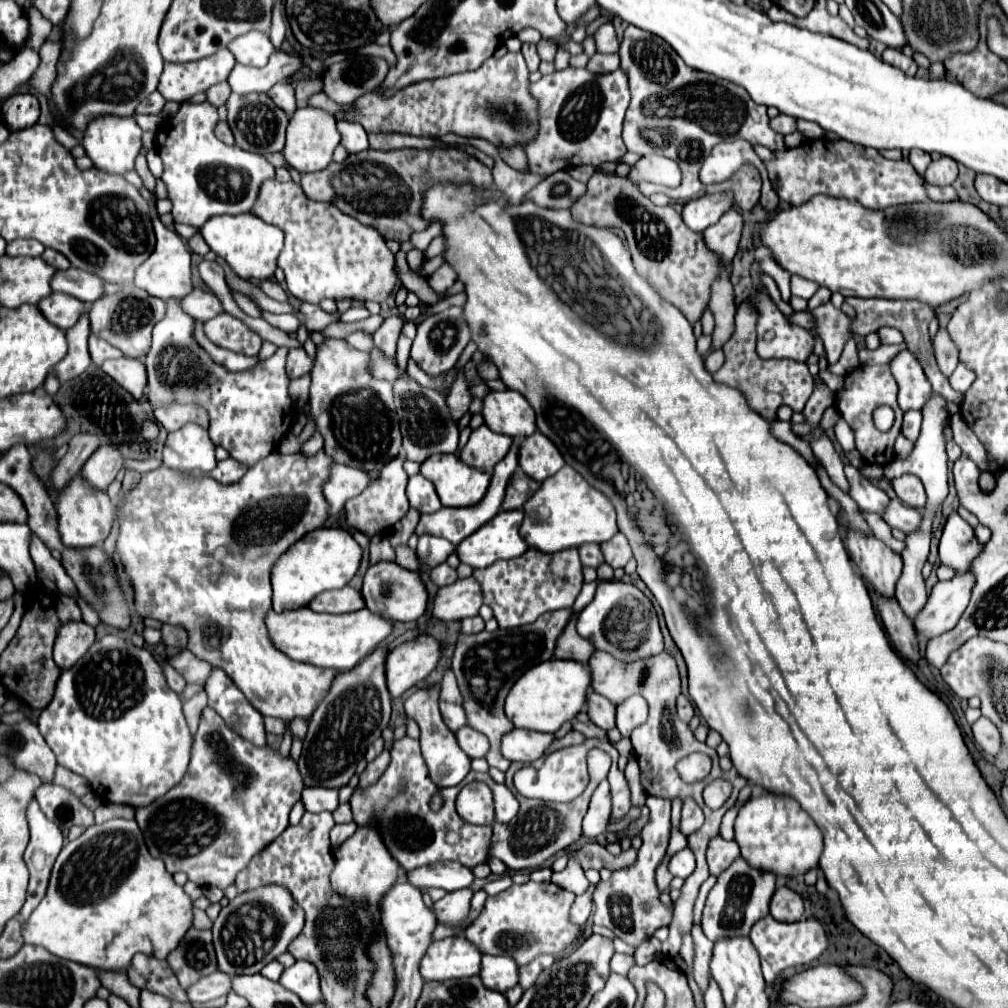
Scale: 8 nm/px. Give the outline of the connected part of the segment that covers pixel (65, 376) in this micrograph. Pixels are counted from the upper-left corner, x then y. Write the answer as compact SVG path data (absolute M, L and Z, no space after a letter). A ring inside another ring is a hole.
M80 315L80 323L66 331L68 341L68 355L54 367L60 381L68 381L86 371L92 363L88 353L88 335L90 335L90 321L88 315Z

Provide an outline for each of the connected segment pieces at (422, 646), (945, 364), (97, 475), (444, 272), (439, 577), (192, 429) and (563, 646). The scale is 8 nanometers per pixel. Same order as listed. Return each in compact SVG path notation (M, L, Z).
M418 635L394 647L386 659L386 681L392 697L424 681L442 657L442 645L432 635Z
M940 329L936 339L934 339L934 357L936 357L936 363L942 371L942 375L950 377L952 371L956 369L956 365L958 365L958 349L952 343L946 329Z
M98 447L92 457L84 463L82 475L86 477L86 481L96 487L106 491L106 487L116 479L118 471L122 469L122 453L116 451L114 447Z
M444 263L436 273L432 273L428 283L436 291L446 291L446 289L450 289L456 283L456 279L458 279L458 275L456 275L454 267L450 263Z
M442 563L442 565L438 565L438 567L434 567L434 569L430 571L430 579L432 579L432 583L436 583L438 587L444 587L444 585L454 583L458 577L456 577L456 571L454 571L448 563Z
M186 423L180 431L168 433L164 445L164 465L178 471L212 471L216 467L216 459L208 431L198 423Z
M576 615L568 621L568 627L560 633L560 639L556 641L556 659L574 659L580 663L586 663L588 657L594 653L594 647L576 633Z

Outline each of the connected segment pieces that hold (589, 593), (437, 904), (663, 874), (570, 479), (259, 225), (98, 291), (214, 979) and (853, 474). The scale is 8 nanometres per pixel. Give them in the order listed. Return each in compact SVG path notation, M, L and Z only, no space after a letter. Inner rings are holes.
M597 582L584 583L582 587L582 591L580 591L580 595L578 595L578 599L576 599L576 603L572 605L572 609L576 611L576 613L580 613L592 599L594 599L594 594L597 588Z
M460 889L460 891L448 893L440 901L434 901L434 913L438 921L454 929L462 927L470 915L470 899L472 899L472 891Z
M666 857L666 859L664 859L664 863L660 865L660 869L656 871L656 883L658 883L658 887L660 887L660 891L662 891L662 893L666 891L666 887L668 887L668 885L670 885L670 881L672 881L672 875L666 871L666 869L668 869L666 865L668 865L668 857Z
M562 467L556 475L544 479L540 491L522 507L524 523L520 527L522 539L544 553L556 553L582 543L604 543L618 533L616 511L606 495L590 487L584 477L572 467Z
M240 213L240 215L222 215L212 217L204 227L200 227L200 233L204 235L210 249L222 257L236 275L242 279L272 279L276 271L276 259L284 247L284 231L276 229L270 223L264 223L258 215L252 213Z
M68 267L68 271L56 271L52 277L52 289L72 295L84 303L92 303L104 295L104 283L98 275L84 273L76 267Z
M216 971L208 977L202 977L188 989L188 997L192 1003L206 1003L210 999L218 999L232 991L232 977L224 975L224 971Z
M844 467L844 473L850 481L850 497L858 503L860 511L884 517L884 507L888 507L888 495L870 481L862 479L856 467Z

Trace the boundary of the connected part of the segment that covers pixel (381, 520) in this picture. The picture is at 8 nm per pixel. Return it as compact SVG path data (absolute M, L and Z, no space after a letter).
M398 455L396 459L392 459L392 463L388 463L384 467L384 471L380 471L378 479L366 491L362 491L358 497L348 499L348 503L344 503L346 525L350 529L362 531L368 537L374 537L374 535L390 529L408 511L408 507L405 507L405 502L408 500L406 496L407 483L408 475L404 473L404 469L402 469L402 457Z

